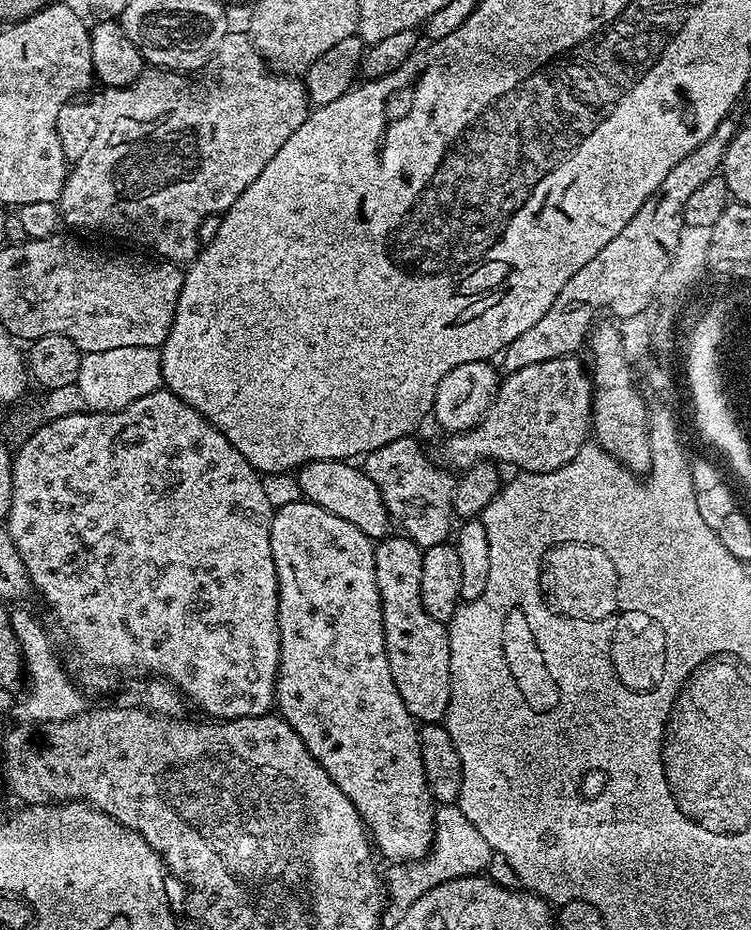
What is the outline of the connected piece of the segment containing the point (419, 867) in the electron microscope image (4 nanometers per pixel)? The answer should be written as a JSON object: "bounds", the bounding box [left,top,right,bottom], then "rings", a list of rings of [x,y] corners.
{"bounds":[386,803,492,909],"rings":[[[459,803],[447,805],[448,821],[437,823],[436,834],[431,852],[422,860],[414,860],[406,864],[393,863],[386,872],[386,896],[389,901],[397,904],[397,909],[408,908],[422,894],[434,890],[447,880],[462,878],[463,876],[479,876],[487,873],[488,863],[492,857],[492,847],[478,829],[470,823],[470,818],[462,814]]]}

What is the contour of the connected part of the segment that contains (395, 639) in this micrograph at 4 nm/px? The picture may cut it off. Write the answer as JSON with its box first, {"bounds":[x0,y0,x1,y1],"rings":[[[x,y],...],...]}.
{"bounds":[376,534,450,725],"rings":[[[392,534],[379,541],[376,549],[376,581],[384,619],[384,641],[394,674],[394,686],[406,702],[406,710],[421,725],[438,724],[447,717],[450,702],[450,646],[448,630],[422,606],[423,551],[403,534]]]}

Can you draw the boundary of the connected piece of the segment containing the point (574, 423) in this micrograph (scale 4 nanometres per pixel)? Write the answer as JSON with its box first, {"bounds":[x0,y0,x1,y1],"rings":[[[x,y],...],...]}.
{"bounds":[439,354,592,473],"rings":[[[576,354],[550,358],[550,362],[507,373],[499,381],[496,396],[482,422],[468,432],[445,435],[439,459],[452,470],[465,470],[485,462],[495,462],[500,466],[513,464],[521,473],[553,472],[566,466],[580,447],[589,443],[592,427],[592,377],[585,361],[583,364],[580,358]]]}

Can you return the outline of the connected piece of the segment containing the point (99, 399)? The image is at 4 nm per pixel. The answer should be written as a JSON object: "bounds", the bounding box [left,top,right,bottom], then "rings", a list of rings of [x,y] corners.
{"bounds":[75,346,162,412],"rings":[[[124,346],[113,350],[85,353],[80,359],[75,385],[82,394],[85,407],[91,411],[116,412],[132,405],[146,394],[159,391],[162,383],[159,349]]]}

